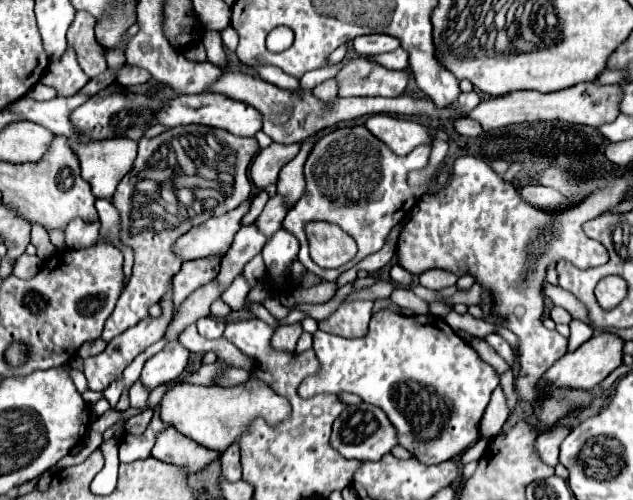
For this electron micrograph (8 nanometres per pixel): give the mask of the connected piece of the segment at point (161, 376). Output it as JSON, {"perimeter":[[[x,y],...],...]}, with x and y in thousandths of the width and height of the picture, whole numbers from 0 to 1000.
{"perimeter":[[[269,684],[256,704],[234,716],[221,748],[221,764],[227,768],[227,776],[243,780],[246,772],[275,764],[294,736],[297,708],[300,704],[288,688]]]}

